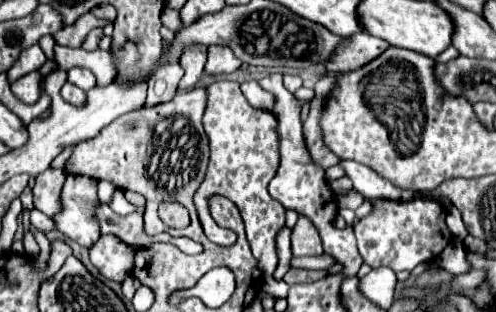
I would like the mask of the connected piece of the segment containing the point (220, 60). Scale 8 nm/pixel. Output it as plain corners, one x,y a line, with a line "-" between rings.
223,45
209,47
209,59
205,65
207,75
227,75
227,73
237,71
239,67
241,67
241,61
237,61
237,57
233,57
233,51
229,47
223,47

